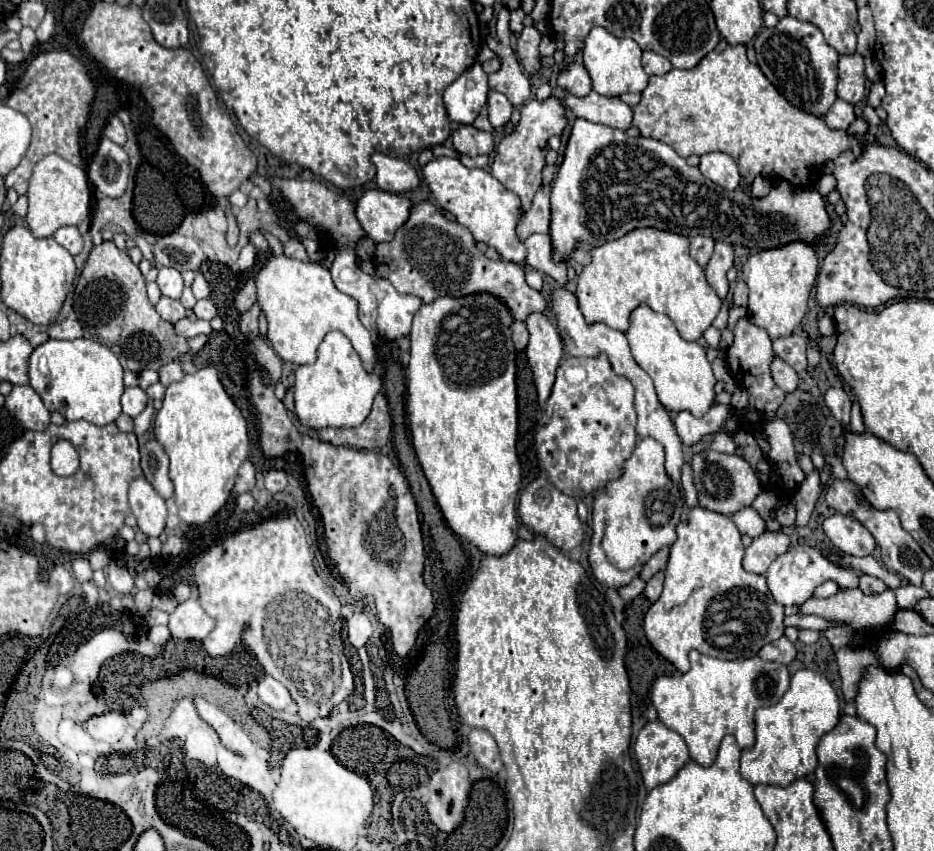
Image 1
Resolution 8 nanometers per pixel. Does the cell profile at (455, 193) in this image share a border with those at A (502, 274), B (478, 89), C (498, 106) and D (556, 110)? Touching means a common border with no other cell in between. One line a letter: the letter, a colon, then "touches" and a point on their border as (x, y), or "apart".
A: touches (467, 229)
B: apart
C: apart
D: touches (506, 188)

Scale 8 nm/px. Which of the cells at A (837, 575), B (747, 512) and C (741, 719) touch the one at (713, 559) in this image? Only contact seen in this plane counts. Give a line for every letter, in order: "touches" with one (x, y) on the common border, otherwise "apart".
A: touches (771, 592)
B: touches (736, 525)
C: touches (711, 657)

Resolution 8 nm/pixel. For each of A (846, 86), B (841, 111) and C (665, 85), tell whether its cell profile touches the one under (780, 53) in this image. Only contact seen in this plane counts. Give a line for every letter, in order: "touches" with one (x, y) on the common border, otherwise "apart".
A: touches (837, 76)
B: touches (829, 107)
C: touches (783, 95)

